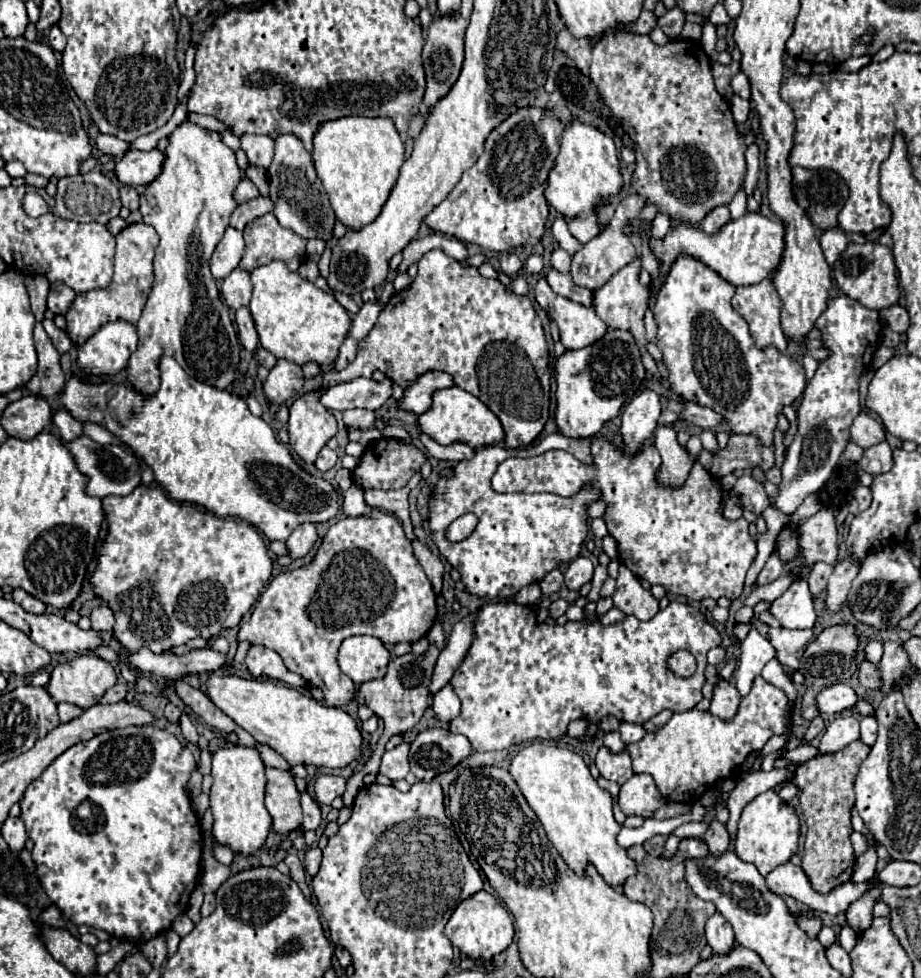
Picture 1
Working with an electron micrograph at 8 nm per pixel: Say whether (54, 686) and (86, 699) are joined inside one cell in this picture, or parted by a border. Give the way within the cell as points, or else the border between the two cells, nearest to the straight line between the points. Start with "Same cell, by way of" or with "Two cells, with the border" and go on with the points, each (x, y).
Same cell, by way of (69, 691)

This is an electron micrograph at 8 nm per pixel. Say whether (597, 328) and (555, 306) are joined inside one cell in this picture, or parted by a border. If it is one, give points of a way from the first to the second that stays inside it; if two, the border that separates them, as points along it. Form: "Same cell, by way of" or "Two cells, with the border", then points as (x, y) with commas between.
Same cell, by way of (578, 315)

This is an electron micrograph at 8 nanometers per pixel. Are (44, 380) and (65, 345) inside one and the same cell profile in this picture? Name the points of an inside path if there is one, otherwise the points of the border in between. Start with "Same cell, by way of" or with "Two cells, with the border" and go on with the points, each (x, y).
Two cells, with the border (41, 323), (48, 337), (51, 339), (54, 347), (57, 349), (57, 351), (59, 351), (60, 355), (62, 355)

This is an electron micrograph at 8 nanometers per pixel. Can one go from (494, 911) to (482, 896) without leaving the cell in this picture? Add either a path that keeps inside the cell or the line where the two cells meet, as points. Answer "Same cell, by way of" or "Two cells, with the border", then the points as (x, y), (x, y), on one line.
Same cell, by way of (489, 906)

